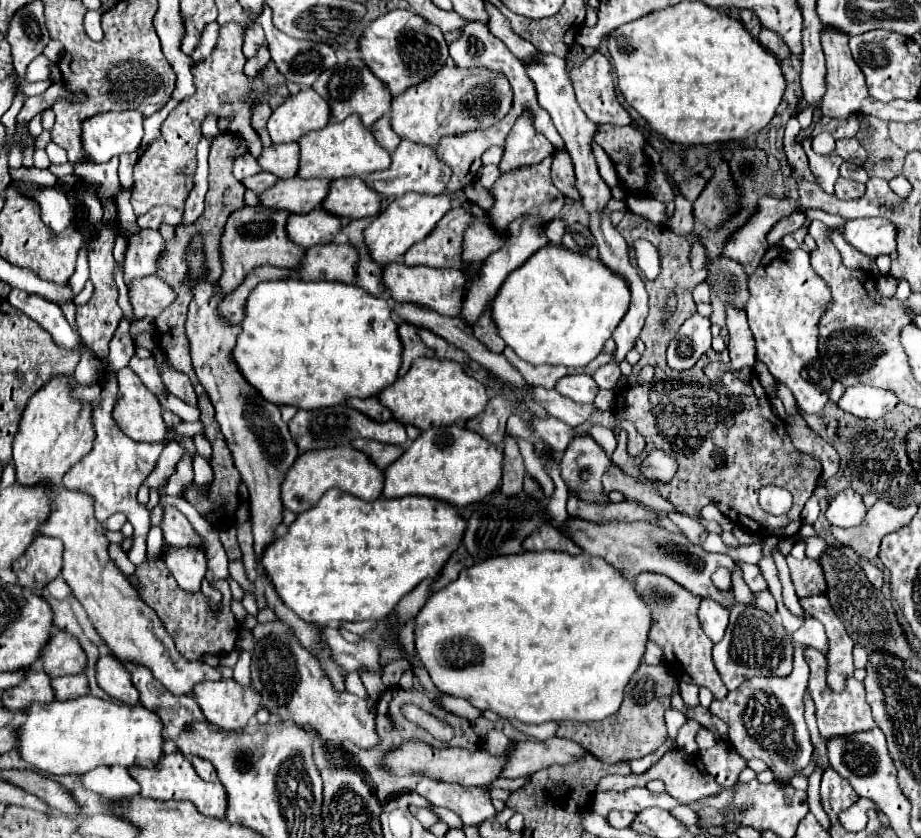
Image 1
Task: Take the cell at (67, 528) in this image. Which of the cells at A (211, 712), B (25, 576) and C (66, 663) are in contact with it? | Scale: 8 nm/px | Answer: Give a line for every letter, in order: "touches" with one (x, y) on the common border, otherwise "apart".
A: touches (204, 681)
B: touches (62, 544)
C: apart

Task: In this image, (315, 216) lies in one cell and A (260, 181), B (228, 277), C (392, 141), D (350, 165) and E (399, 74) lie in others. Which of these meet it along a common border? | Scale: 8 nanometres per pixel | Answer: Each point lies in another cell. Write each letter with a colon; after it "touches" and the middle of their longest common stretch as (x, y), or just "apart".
A: apart
B: touches (288, 235)
C: apart
D: apart
E: apart

